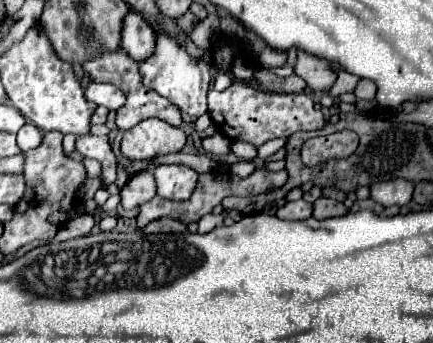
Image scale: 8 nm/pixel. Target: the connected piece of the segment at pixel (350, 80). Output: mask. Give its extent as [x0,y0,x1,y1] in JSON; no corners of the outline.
[331,71,359,97]

